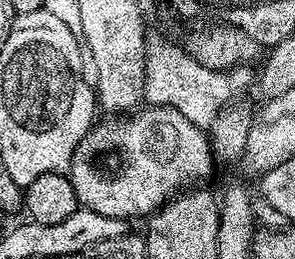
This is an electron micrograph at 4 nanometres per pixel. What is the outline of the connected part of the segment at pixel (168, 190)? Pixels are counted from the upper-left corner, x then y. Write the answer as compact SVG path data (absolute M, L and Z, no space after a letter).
M143 106L138 110L132 111L130 114L124 115L122 118L103 119L92 124L89 131L85 134L85 138L81 138L81 142L76 146L75 153L71 159L69 175L73 182L73 190L77 190L77 198L82 207L93 210L97 214L105 214L109 218L117 218L118 220L130 221L132 219L131 216L143 216L142 218L147 218L155 213L158 208L163 207L172 196L184 190L190 190L202 185L204 182L207 182L203 180L210 178L213 153L208 133L204 129L194 125L188 118L185 118L185 114L181 114L177 109L170 106Z

